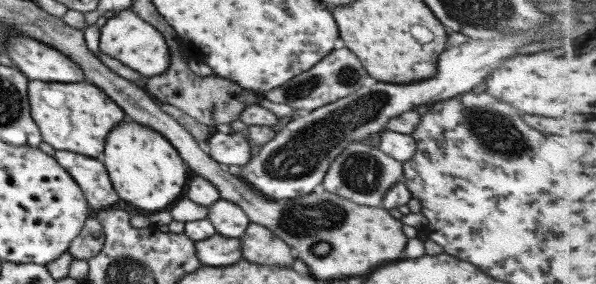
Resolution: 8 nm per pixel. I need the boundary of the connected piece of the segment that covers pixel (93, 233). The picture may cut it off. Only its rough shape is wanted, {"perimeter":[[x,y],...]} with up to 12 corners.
{"perimeter":[[86,217],[67,251],[88,260],[102,246],[100,223]]}

